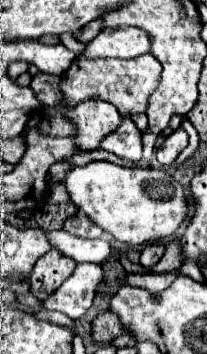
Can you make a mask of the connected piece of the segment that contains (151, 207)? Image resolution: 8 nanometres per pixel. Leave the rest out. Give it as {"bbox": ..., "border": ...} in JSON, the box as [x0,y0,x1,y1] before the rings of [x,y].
{"bbox":[65,162,189,246],"border":[[[91,162],[83,168],[71,168],[65,186],[71,202],[79,206],[93,224],[113,234],[119,242],[129,242],[131,246],[157,244],[159,240],[173,236],[189,212],[183,184],[165,170]]]}

